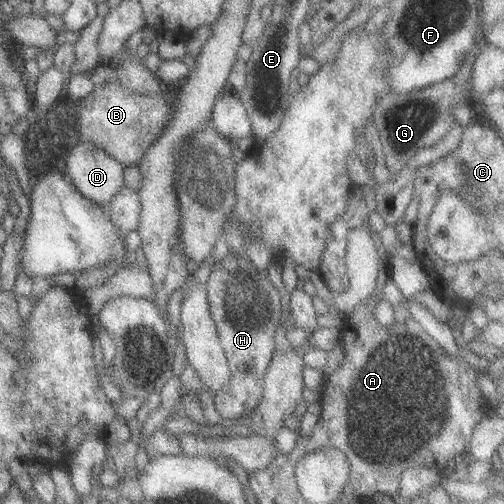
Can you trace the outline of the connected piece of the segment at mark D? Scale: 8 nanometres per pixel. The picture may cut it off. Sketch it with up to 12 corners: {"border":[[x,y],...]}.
{"border":[[77,144],[63,175],[93,205],[106,208],[124,166],[92,144]]}

